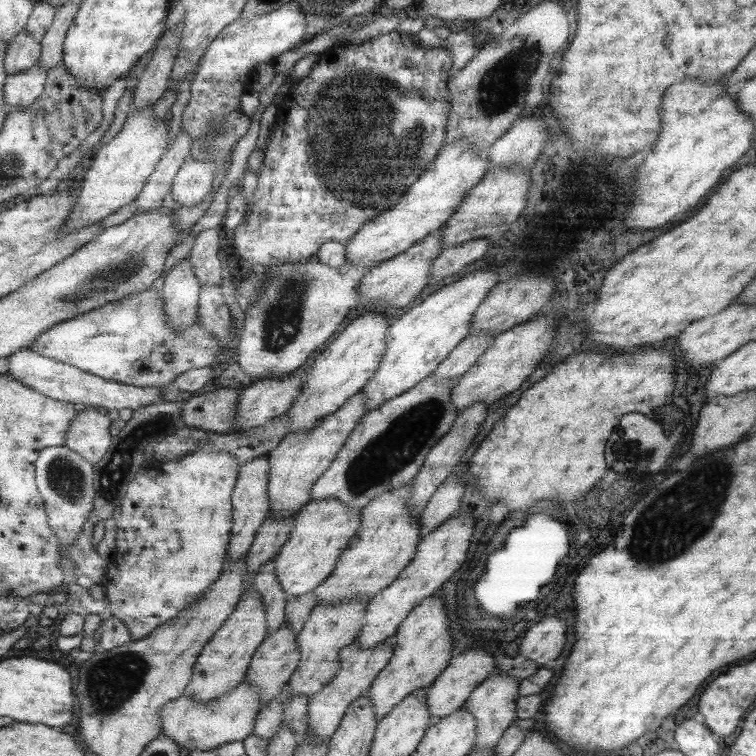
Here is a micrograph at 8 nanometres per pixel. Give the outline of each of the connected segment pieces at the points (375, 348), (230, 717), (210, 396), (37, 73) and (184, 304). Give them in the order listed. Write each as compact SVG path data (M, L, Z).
M366 312L354 319L330 346L319 351L312 368L306 370L301 380L301 392L294 405L285 413L288 420L288 434L312 430L318 421L336 413L350 398L364 390L366 384L378 372L382 355L386 353L386 332L390 324L387 314Z
M244 678L238 684L238 688L234 688L226 696L220 696L220 698L206 702L206 704L194 702L184 695L170 701L165 708L162 708L162 712L158 713L160 722L162 722L160 730L170 740L174 740L180 748L186 749L188 752L212 750L212 748L218 748L226 742L243 741L246 736L250 735L254 730L254 725L257 724L257 714L261 707L258 688L254 688L254 684L250 686Z
M221 388L188 400L183 406L183 424L197 430L230 433L233 430L233 414L239 392L233 388Z
M42 60L26 72L9 75L6 85L8 104L12 106L13 110L32 106L40 97L44 96L51 75L52 72L42 66Z
M188 258L178 261L167 272L163 286L166 320L174 330L180 332L194 324L201 290L202 284L194 276Z

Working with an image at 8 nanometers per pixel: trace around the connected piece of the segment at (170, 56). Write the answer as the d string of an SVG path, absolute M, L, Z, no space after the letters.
M182 20L165 30L161 42L155 47L148 64L134 87L133 109L156 104L170 86L170 77L174 72L174 61L178 56L178 44L182 33Z

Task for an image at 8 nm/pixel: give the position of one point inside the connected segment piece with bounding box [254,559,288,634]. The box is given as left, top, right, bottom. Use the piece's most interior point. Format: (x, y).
(274, 599)

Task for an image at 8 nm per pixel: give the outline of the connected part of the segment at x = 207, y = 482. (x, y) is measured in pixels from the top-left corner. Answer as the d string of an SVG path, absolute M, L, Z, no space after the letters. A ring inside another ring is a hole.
M204 448L178 461L152 461L130 482L120 506L113 512L118 533L109 572L102 585L107 590L113 617L124 622L132 641L150 636L170 618L178 617L221 577L230 552L234 519L232 494L239 473L240 464L231 453Z

